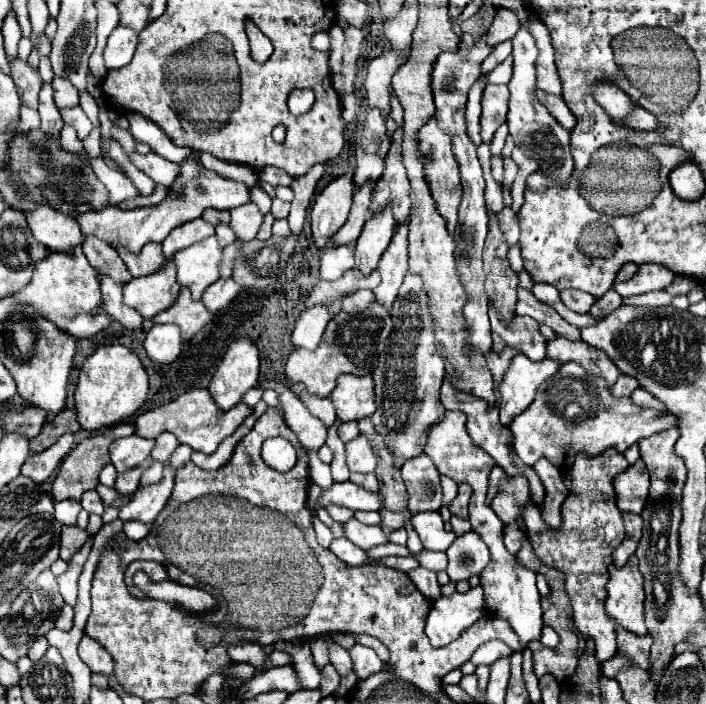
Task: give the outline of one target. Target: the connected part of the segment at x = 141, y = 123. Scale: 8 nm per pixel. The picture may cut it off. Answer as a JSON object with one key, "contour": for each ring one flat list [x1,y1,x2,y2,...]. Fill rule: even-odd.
{"contour":[[127,113,129,119,129,133,133,135,135,141,139,143,147,143,151,147,151,151,159,153,161,157,173,161,173,163,181,163,183,159,187,159,189,155,193,155,191,149,187,147,177,147,171,143,171,139,167,139,167,135,163,135,163,131,159,131,159,127,155,123,151,123,149,119,145,119,139,113]]}

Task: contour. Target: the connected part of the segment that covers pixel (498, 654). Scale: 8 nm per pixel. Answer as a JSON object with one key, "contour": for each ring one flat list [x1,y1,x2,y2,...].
{"contour":[[493,641,493,643,481,645,481,647,473,653,471,661,473,661,475,665,479,665,479,661,483,661,485,665,491,665,491,663,495,663,495,661,501,659,501,657,509,657,509,647,507,647,503,641]]}

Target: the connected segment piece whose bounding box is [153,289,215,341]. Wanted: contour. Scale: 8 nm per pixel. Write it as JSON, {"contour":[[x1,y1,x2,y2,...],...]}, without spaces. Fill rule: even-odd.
{"contour":[[183,289,177,303,169,309,161,311,153,317,153,323,173,323,181,329,183,339,191,339,195,333,199,333,207,323,211,323,215,317,213,311,209,311,203,301,195,301,191,297,191,291]]}

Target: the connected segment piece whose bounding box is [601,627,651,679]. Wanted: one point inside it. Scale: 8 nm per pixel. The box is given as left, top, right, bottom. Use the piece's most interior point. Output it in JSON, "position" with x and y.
{"position":[632,651]}

